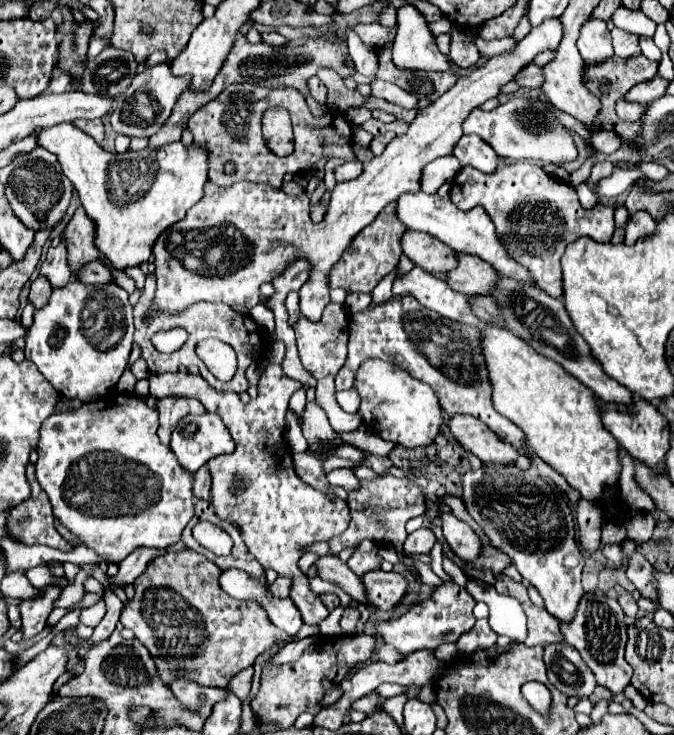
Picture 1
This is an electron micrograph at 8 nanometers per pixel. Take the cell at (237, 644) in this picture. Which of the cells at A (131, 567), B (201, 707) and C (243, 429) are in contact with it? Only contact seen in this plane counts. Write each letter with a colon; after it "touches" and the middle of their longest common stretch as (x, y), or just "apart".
A: touches (147, 565)
B: touches (197, 683)
C: touches (311, 625)

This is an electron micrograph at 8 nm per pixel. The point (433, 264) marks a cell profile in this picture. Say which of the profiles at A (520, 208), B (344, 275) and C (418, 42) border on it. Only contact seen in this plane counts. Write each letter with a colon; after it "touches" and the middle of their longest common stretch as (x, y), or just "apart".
A: apart
B: touches (399, 242)
C: apart

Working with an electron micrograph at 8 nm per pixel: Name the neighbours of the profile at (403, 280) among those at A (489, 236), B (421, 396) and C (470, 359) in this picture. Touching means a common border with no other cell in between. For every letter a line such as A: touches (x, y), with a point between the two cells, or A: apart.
A: apart
B: apart
C: touches (434, 311)

